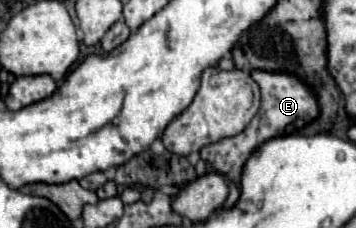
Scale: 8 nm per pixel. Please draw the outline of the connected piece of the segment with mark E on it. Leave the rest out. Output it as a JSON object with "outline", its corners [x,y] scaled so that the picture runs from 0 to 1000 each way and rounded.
{"outline":[[[739,307],[705,316],[705,342],[733,386],[733,474],[728,474],[728,491],[711,509],[711,526],[699,535],[699,553],[677,588],[649,596],[649,605],[626,605],[626,614],[615,614],[604,632],[587,632],[565,658],[565,693],[576,711],[587,711],[610,754],[638,763],[638,781],[654,789],[660,807],[671,807],[683,719],[694,711],[699,675],[722,640],[733,640],[756,605],[801,596],[801,588],[823,588],[823,579],[846,570],[857,544],[885,526],[890,500],[896,500],[885,421],[834,342],[806,333],[806,325],[756,325],[756,316],[739,316]]]}

